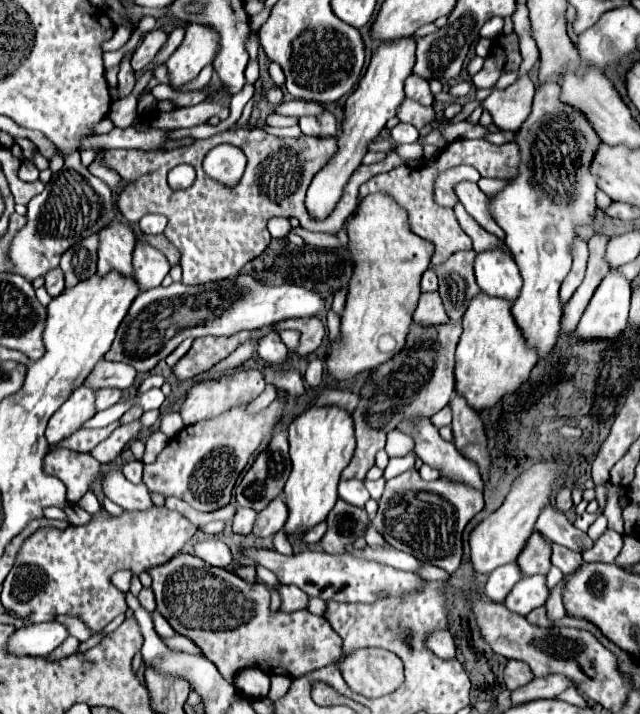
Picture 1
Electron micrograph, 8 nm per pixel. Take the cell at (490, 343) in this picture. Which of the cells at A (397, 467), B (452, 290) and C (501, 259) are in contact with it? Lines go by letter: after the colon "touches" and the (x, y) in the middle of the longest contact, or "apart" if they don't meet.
A: apart
B: touches (468, 305)
C: touches (496, 296)

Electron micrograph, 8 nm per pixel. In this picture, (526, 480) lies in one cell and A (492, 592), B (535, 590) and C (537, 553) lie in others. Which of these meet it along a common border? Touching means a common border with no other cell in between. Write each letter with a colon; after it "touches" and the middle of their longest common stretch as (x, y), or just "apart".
A: touches (501, 565)
B: apart
C: touches (525, 546)

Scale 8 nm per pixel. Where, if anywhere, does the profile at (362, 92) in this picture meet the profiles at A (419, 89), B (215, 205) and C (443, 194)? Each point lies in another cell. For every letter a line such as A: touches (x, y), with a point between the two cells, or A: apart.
A: touches (404, 84)
B: touches (313, 178)
C: apart

